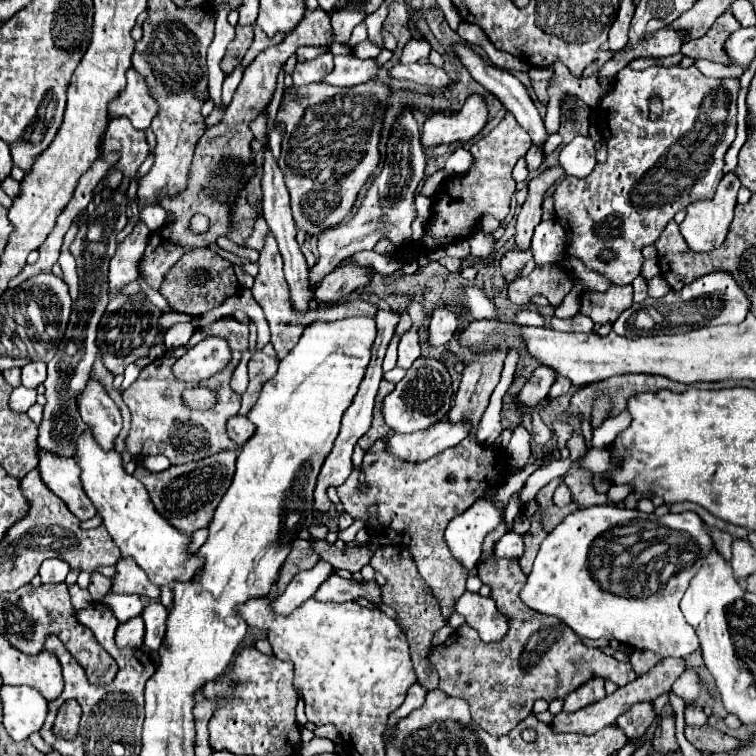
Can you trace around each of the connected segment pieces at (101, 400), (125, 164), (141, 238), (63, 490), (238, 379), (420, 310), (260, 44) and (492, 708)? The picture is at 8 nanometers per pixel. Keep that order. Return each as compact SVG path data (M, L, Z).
M90 380L80 396L80 416L90 426L94 440L102 450L114 450L114 440L122 430L122 416L114 400L98 380Z
M112 118L104 136L104 154L114 150L122 156L116 168L120 168L126 176L134 178L140 164L144 162L144 156L148 156L146 132L134 130L130 120L126 118Z
M138 222L132 234L118 246L116 254L110 260L110 272L108 272L108 294L120 292L126 284L134 282L138 274L134 274L134 268L138 260L142 258L142 252L146 250L146 236L150 230Z
M38 452L40 454L40 476L46 482L50 490L60 496L66 506L76 514L78 520L88 520L96 516L96 508L86 496L80 480L80 466L76 464L74 458L56 458L48 452Z
M246 350L234 370L234 392L236 394L244 394L246 392L246 386L248 386L248 372L246 372L246 364L250 360L250 350Z
M412 301L408 306L408 313L413 322L410 330L416 330L416 332L418 332L422 323L426 319L423 304L421 302Z
M254 24L254 42L252 42L252 46L248 48L248 52L244 54L244 60L242 60L242 68L246 68L248 64L250 64L250 60L254 60L256 58L256 54L258 52L262 52L264 48L268 48L268 46L272 46L272 44L280 44L282 40L286 38L286 34L276 34L276 36L266 36L266 34L262 34L262 30L260 28L256 28L256 24Z
M490 556L478 566L478 576L490 586L490 598L498 610L510 618L508 636L498 644L484 644L470 626L460 626L452 636L436 646L430 662L440 674L440 690L448 696L464 698L470 704L474 722L494 736L507 735L532 712L538 698L554 700L564 698L574 688L582 686L594 676L612 680L616 686L626 686L636 678L628 662L618 662L598 648L582 644L566 624L554 616L542 616L518 600L518 592L526 582L518 560L504 560Z

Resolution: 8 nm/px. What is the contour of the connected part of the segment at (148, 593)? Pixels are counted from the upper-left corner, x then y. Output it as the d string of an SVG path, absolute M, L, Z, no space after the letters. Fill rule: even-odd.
M120 560L116 564L112 592L138 594L138 596L146 596L152 602L160 602L160 588L150 582L146 572L142 572L142 568L134 564L134 560Z

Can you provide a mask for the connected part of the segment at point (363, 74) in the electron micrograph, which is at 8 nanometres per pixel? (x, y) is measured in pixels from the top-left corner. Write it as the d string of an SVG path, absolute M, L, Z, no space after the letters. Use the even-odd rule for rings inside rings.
M354 54L352 56L335 56L334 70L330 76L326 76L326 84L340 86L340 88L350 88L362 82L368 82L374 78L378 72L374 60L360 60Z

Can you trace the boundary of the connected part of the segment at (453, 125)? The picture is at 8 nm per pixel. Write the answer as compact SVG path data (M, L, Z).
M472 94L458 114L446 116L442 112L430 114L422 128L422 146L432 148L460 140L472 140L480 134L488 118L486 102L480 94Z

